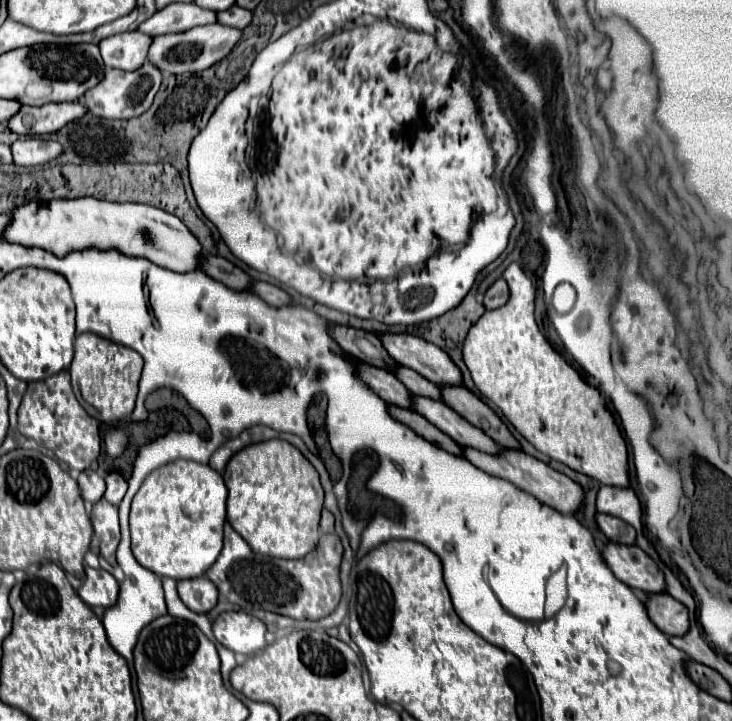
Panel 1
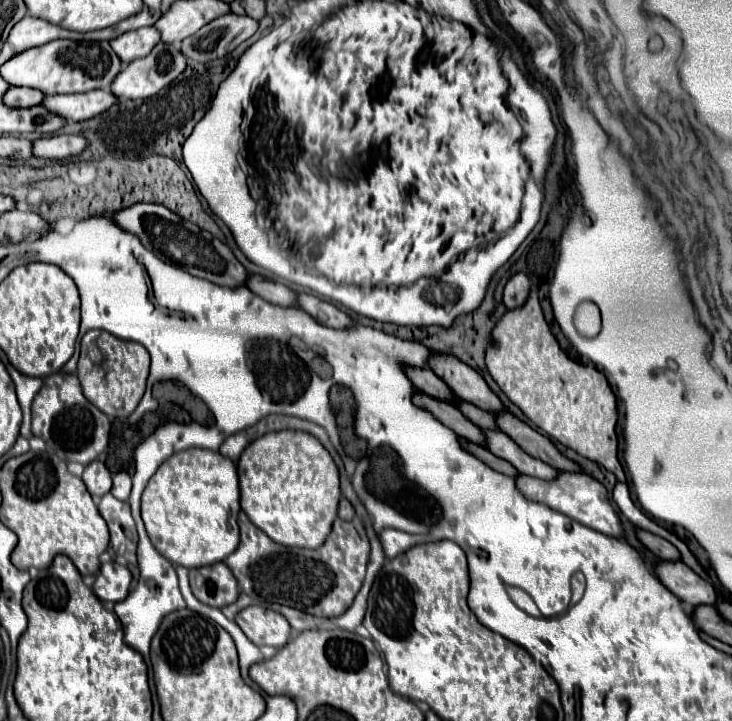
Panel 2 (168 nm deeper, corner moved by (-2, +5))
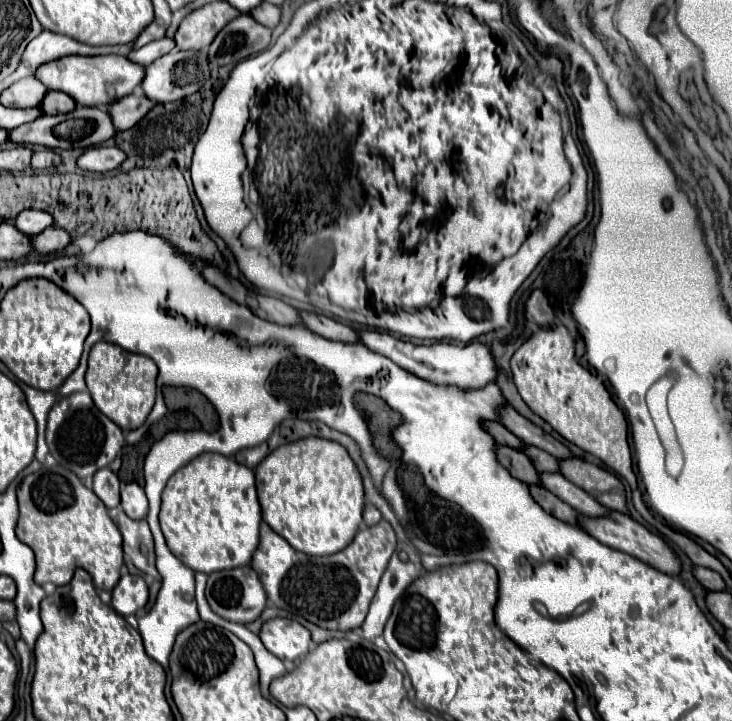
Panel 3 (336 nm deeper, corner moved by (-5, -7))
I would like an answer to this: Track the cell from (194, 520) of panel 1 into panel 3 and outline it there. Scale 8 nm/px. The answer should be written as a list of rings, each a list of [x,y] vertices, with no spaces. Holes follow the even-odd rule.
[[[201,454],[193,458],[189,464],[179,468],[167,482],[161,494],[161,512],[159,512],[161,532],[169,550],[183,560],[195,572],[211,574],[217,570],[229,570],[245,566],[257,544],[259,544],[259,524],[261,524],[261,508],[255,492],[255,474],[243,464],[237,464],[233,458],[221,454]]]

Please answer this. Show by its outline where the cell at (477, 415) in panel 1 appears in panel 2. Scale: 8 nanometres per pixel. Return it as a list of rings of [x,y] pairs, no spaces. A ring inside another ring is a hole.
[[[502,412],[502,414],[496,416],[496,420],[498,420],[500,430],[506,432],[522,450],[526,450],[534,458],[544,460],[546,464],[550,464],[556,470],[582,472],[582,468],[574,460],[570,460],[568,456],[560,454],[560,450],[550,442],[548,436],[544,436],[538,430],[530,428],[528,424],[524,424],[522,420],[518,420],[514,414]]]

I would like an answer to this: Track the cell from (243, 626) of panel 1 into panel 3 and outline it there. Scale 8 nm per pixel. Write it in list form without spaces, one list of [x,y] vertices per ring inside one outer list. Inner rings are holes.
[[[273,618],[263,622],[259,638],[271,654],[281,660],[299,660],[309,652],[311,634],[295,620]]]

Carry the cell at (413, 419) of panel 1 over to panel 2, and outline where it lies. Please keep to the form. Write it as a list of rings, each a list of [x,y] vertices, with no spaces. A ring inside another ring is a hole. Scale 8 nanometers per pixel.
[[[460,438],[460,440],[462,440],[462,444],[464,444],[464,448],[468,448],[474,456],[478,456],[480,460],[484,460],[490,468],[494,468],[494,470],[498,470],[498,472],[502,472],[502,474],[508,474],[508,476],[512,476],[512,478],[520,476],[520,472],[518,472],[510,462],[506,462],[506,460],[494,456],[490,450],[484,450],[484,448],[476,446],[476,444],[470,444],[470,442],[464,440],[464,438]]]

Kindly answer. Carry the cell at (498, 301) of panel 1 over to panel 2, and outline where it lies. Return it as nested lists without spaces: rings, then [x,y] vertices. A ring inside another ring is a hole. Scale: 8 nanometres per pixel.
[[[516,274],[508,280],[506,288],[504,288],[504,304],[508,310],[520,308],[524,306],[524,302],[528,300],[530,294],[530,280],[526,274]]]

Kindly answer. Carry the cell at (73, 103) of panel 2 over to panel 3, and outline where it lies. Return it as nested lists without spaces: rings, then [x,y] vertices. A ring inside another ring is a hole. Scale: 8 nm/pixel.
[[[129,94],[121,100],[117,100],[115,104],[109,106],[109,118],[113,122],[113,128],[119,132],[119,130],[127,130],[131,126],[135,126],[149,110],[151,110],[151,102],[141,96],[141,94]]]

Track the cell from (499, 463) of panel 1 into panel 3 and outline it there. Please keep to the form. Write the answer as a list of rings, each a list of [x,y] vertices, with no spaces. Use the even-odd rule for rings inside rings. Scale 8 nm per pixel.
[[[609,510],[607,516],[591,518],[591,516],[579,514],[577,518],[579,518],[579,528],[583,532],[587,532],[589,536],[593,536],[595,540],[599,540],[601,544],[611,546],[615,550],[621,550],[625,554],[631,554],[631,556],[639,558],[641,562],[645,562],[645,564],[649,564],[649,566],[653,566],[653,568],[657,568],[657,570],[661,570],[665,574],[677,574],[679,572],[679,560],[673,554],[671,546],[661,536],[657,536],[655,532],[649,532],[643,524],[631,520],[627,514],[621,514],[617,510]]]

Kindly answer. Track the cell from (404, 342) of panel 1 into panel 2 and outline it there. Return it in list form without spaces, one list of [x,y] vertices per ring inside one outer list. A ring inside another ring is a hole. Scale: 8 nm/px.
[[[436,354],[430,358],[430,362],[432,372],[442,378],[464,402],[470,402],[492,414],[500,414],[506,410],[502,400],[486,384],[486,380],[468,364],[448,354]]]

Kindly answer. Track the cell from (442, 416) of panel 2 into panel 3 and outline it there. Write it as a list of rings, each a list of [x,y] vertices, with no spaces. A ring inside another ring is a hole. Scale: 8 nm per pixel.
[[[497,444],[497,462],[503,464],[507,470],[511,470],[511,474],[515,478],[519,478],[521,482],[539,484],[537,470],[533,468],[533,464],[529,462],[529,458],[523,452],[519,452],[515,448],[509,448],[509,446]]]

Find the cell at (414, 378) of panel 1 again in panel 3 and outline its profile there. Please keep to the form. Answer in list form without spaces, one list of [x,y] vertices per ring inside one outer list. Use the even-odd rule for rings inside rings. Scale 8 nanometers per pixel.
[[[523,446],[523,450],[521,450],[525,456],[529,456],[529,460],[531,460],[531,464],[535,466],[535,468],[539,468],[541,472],[559,472],[557,470],[557,460],[551,456],[551,454],[547,454],[547,452],[543,452],[543,450],[539,450],[539,448],[535,448],[535,446]]]

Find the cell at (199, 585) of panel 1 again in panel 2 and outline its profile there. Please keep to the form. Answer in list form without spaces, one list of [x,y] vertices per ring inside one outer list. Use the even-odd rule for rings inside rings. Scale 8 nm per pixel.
[[[224,562],[190,570],[190,586],[200,602],[216,608],[224,608],[236,602],[240,594],[238,580]]]

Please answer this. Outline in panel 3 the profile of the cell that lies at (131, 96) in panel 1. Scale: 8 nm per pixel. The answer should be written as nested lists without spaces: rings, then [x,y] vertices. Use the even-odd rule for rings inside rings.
[[[191,50],[191,52],[169,52],[157,58],[153,64],[145,68],[145,78],[141,80],[139,88],[151,102],[171,102],[173,96],[189,96],[197,92],[205,80],[209,78],[209,64],[205,50]]]

